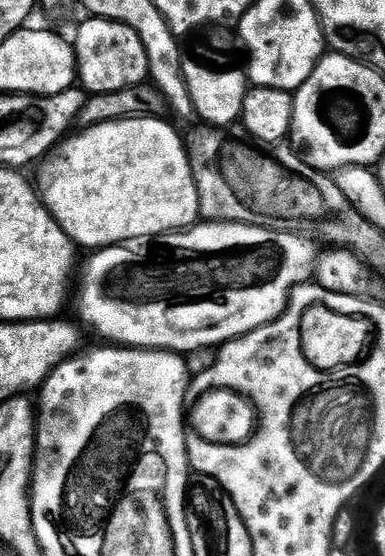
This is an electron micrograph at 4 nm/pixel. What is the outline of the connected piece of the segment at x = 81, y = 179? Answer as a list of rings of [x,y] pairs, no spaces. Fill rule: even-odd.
[[[142,116],[137,118],[119,118],[116,122],[101,122],[88,125],[86,128],[83,128],[80,134],[74,134],[72,133],[66,140],[59,142],[54,153],[42,163],[42,165],[44,164],[43,178],[47,183],[44,184],[43,190],[41,186],[41,201],[46,206],[47,211],[55,217],[55,223],[69,235],[76,247],[95,246],[91,248],[106,248],[120,244],[135,244],[138,238],[154,240],[160,234],[170,234],[186,230],[200,221],[199,190],[195,187],[193,164],[187,157],[187,148],[184,139],[182,137],[179,139],[178,132],[167,123],[167,120],[163,118],[145,118]]]

